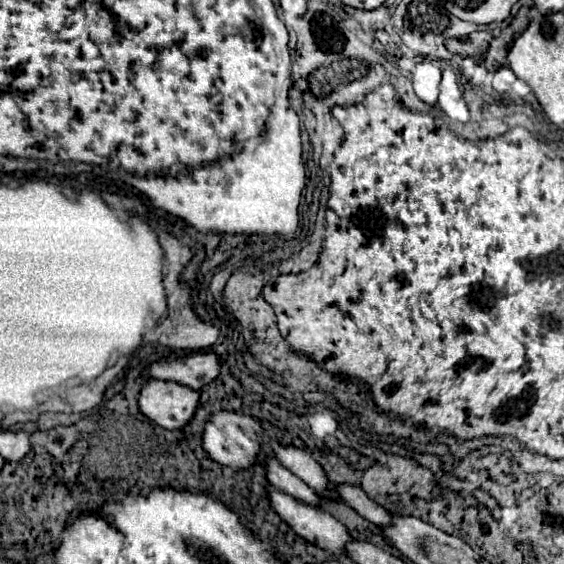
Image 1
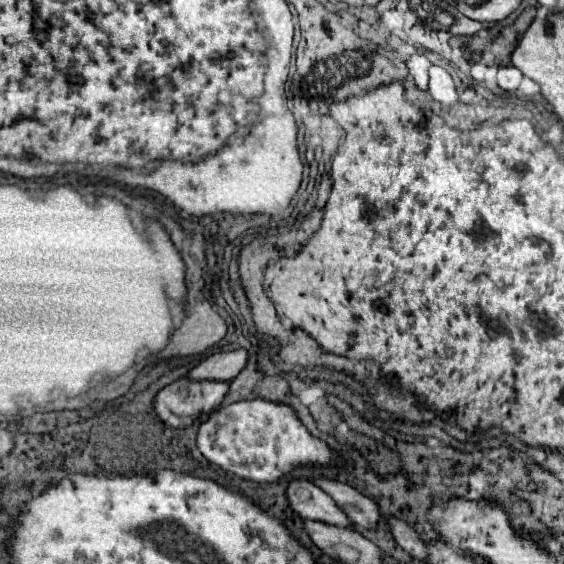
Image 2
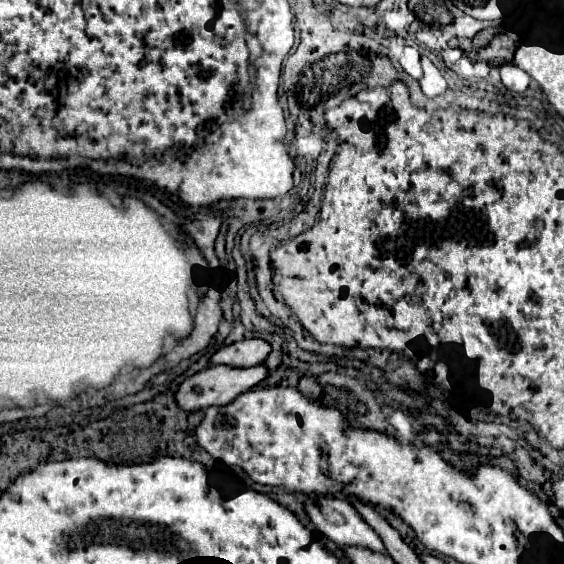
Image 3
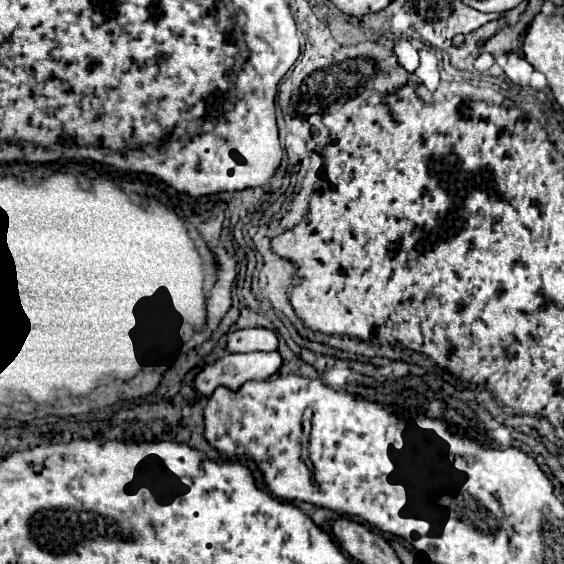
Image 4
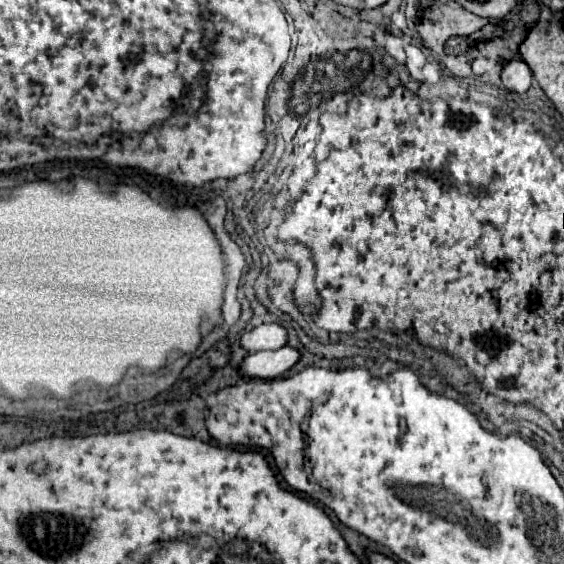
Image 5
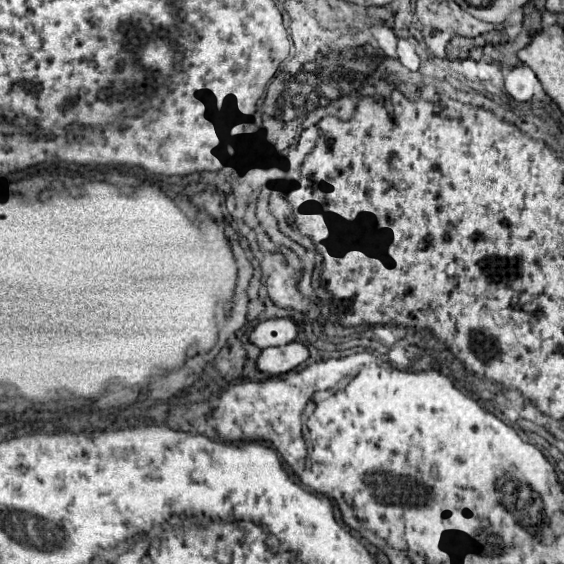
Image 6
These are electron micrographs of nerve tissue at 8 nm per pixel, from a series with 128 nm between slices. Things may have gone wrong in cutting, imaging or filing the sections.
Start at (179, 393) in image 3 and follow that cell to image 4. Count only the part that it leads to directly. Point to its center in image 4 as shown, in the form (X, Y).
(232, 372)

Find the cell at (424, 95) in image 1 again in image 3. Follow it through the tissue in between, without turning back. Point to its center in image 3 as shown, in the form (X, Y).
(411, 61)

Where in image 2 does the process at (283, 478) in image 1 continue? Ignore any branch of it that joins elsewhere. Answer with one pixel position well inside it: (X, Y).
(310, 502)

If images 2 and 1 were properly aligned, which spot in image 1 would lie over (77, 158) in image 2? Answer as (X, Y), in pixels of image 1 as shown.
(80, 151)

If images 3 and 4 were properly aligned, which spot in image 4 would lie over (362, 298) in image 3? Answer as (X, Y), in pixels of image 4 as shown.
(359, 298)

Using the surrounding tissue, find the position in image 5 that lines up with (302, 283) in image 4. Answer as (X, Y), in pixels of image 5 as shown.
(306, 285)

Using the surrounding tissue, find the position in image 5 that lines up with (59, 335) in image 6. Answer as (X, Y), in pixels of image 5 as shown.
(59, 326)

